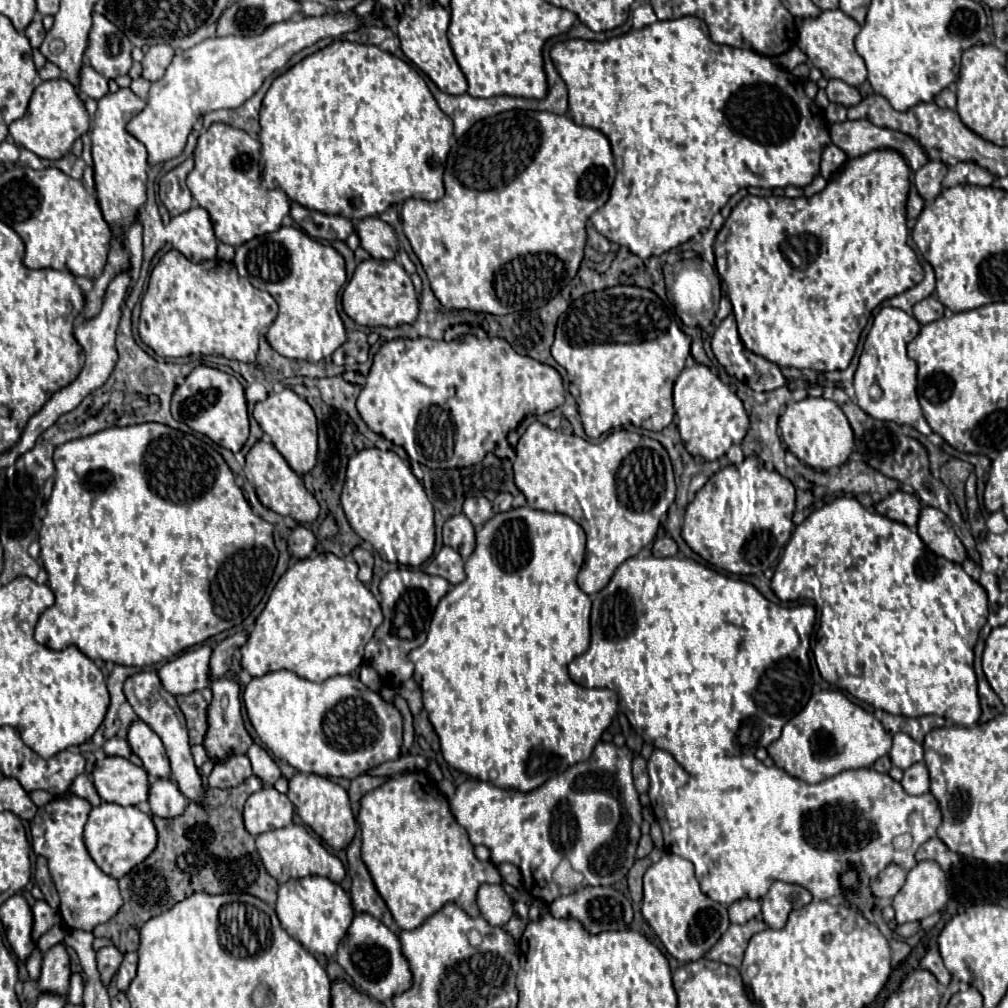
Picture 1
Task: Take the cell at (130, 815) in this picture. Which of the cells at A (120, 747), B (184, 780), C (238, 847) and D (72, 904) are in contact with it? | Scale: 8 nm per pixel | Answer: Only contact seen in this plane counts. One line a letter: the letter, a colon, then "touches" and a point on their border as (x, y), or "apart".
A: apart
B: apart
C: touches (150, 852)
D: touches (88, 850)

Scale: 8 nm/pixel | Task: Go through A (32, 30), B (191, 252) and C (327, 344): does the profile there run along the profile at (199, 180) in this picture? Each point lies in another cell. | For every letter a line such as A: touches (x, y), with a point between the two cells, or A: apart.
A: apart
B: touches (210, 220)
C: touches (260, 235)

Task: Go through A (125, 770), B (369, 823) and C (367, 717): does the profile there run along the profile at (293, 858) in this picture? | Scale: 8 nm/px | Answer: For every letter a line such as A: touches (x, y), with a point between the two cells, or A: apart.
A: apart
B: apart
C: apart

